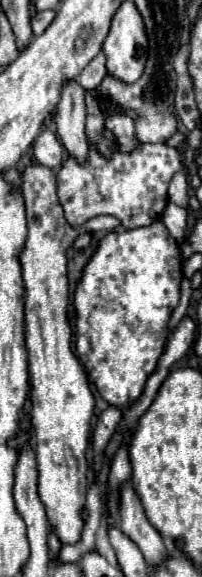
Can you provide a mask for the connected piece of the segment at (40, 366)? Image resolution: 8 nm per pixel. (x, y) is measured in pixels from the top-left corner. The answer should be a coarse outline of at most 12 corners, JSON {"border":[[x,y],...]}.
{"border":[[21,173],[25,343],[39,499],[63,545],[83,531],[95,397],[71,351],[55,173]]}

